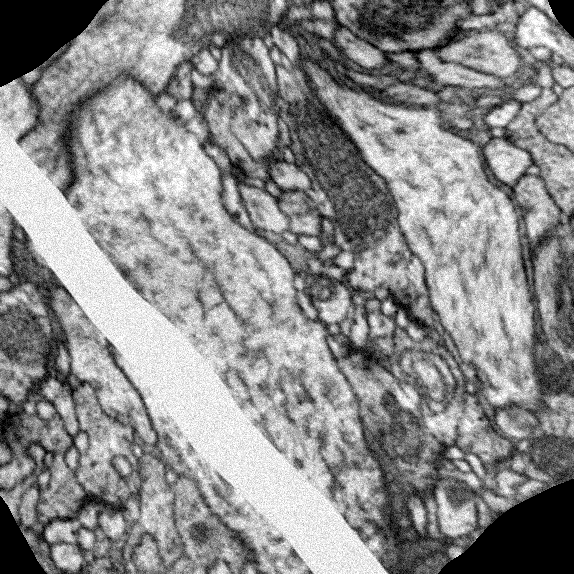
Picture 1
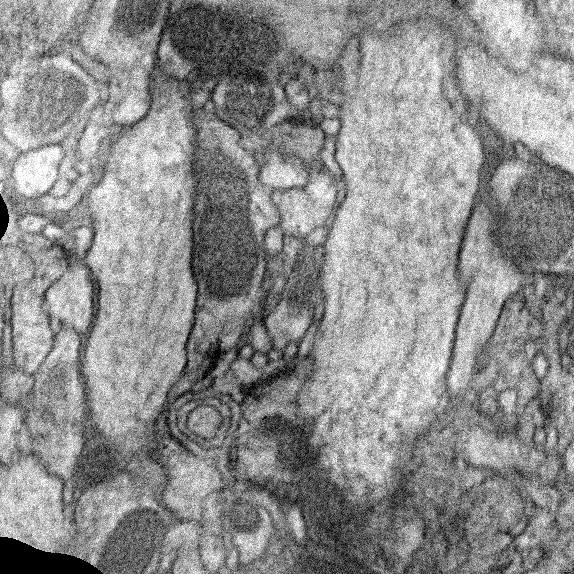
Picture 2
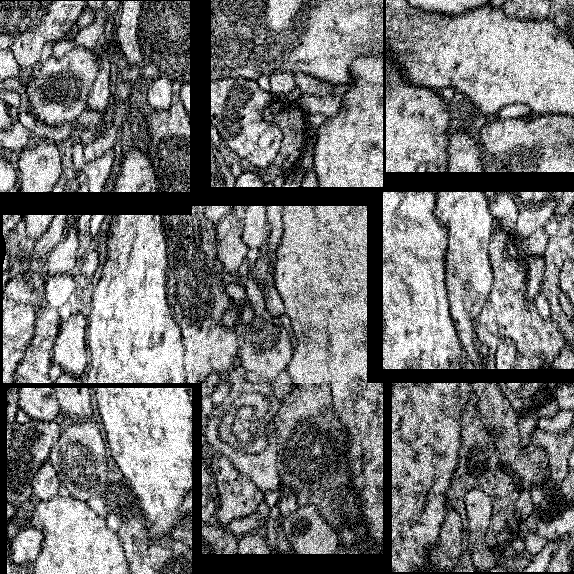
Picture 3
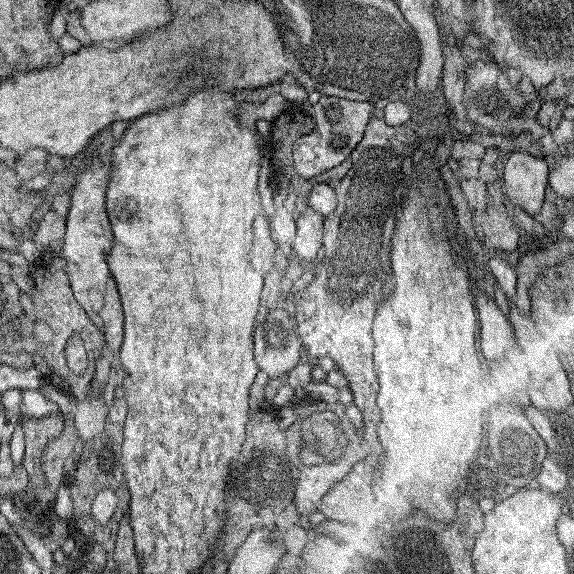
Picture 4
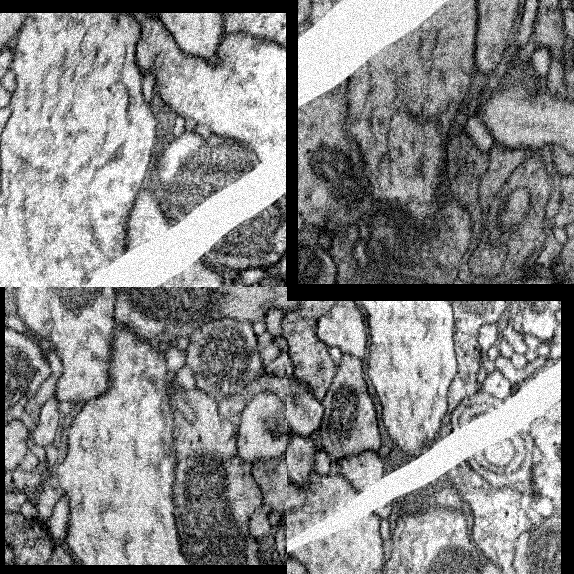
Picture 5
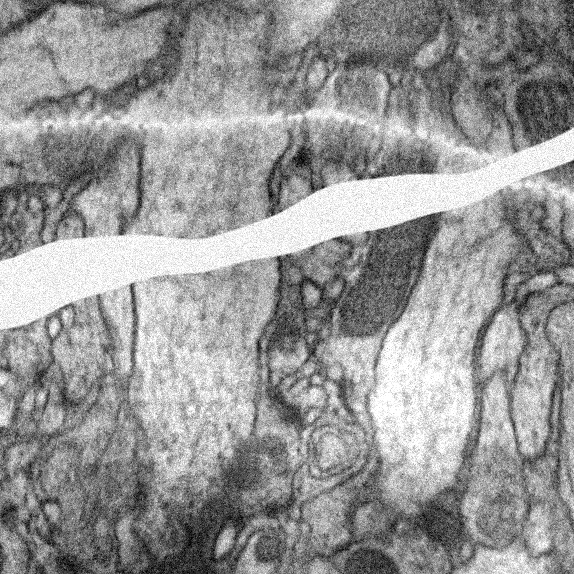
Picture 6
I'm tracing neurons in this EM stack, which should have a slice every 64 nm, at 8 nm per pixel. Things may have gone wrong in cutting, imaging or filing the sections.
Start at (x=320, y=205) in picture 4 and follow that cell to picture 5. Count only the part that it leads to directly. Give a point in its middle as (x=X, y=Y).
(x=264, y=427)

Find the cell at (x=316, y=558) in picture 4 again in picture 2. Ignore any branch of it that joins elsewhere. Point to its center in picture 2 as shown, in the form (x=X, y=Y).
(x=181, y=536)

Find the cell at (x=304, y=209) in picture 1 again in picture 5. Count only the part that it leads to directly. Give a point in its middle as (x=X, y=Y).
(x=282, y=488)

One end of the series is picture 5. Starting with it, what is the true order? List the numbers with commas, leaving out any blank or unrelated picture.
5, 2, 6, 1, 3, 4

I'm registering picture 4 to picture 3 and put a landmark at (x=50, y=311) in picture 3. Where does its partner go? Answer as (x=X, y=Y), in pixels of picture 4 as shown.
(x=514, y=293)

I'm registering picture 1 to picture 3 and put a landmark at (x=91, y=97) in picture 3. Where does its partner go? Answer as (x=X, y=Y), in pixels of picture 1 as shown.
(x=349, y=40)

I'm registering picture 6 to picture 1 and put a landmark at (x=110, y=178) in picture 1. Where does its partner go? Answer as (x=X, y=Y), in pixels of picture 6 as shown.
(x=193, y=99)

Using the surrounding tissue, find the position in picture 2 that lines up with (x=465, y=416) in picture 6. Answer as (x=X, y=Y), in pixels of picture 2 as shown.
(x=91, y=361)

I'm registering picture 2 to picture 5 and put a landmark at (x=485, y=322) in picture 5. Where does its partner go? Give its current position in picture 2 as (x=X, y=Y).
(x=233, y=313)

